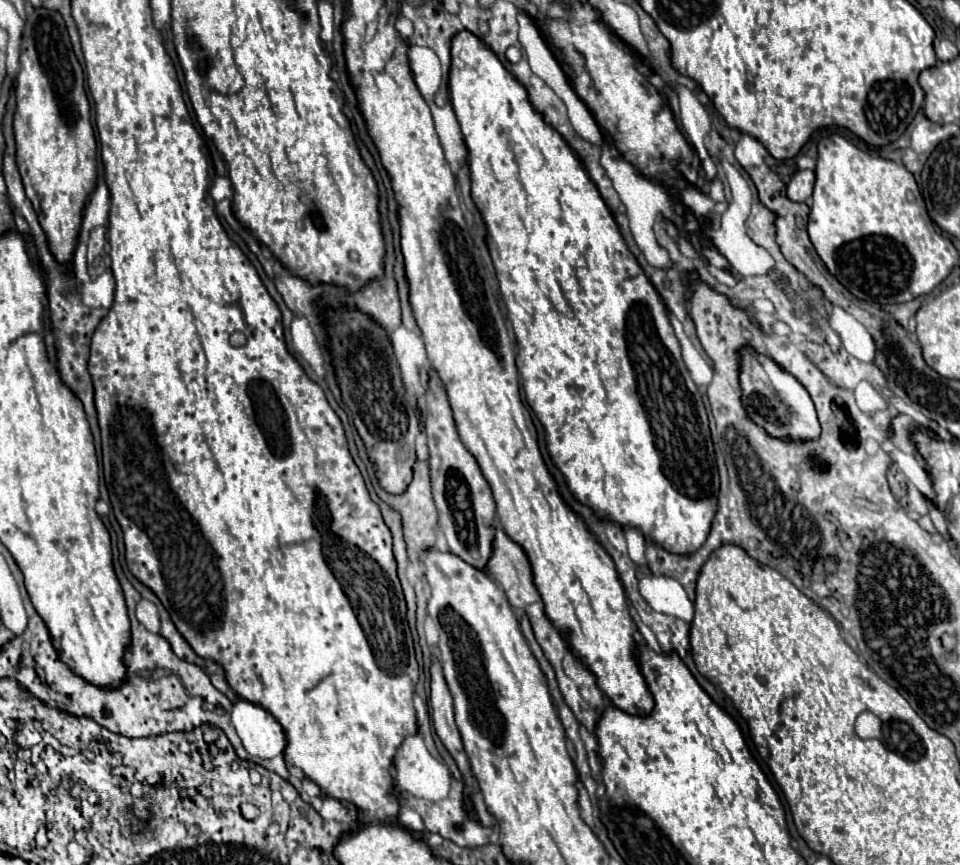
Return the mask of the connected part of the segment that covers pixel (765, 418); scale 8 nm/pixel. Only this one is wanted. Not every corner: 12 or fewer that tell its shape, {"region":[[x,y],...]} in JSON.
{"region":[[743,349],[749,417],[777,439],[817,439],[815,405],[775,361]]}

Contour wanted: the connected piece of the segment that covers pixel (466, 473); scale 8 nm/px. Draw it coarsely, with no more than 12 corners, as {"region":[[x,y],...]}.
{"region":[[433,367],[425,433],[449,551],[487,571],[495,499]]}

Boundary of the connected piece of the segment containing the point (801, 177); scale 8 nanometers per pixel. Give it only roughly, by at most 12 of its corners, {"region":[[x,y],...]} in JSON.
{"region":[[797,171],[787,185],[791,201],[809,201],[813,171]]}

